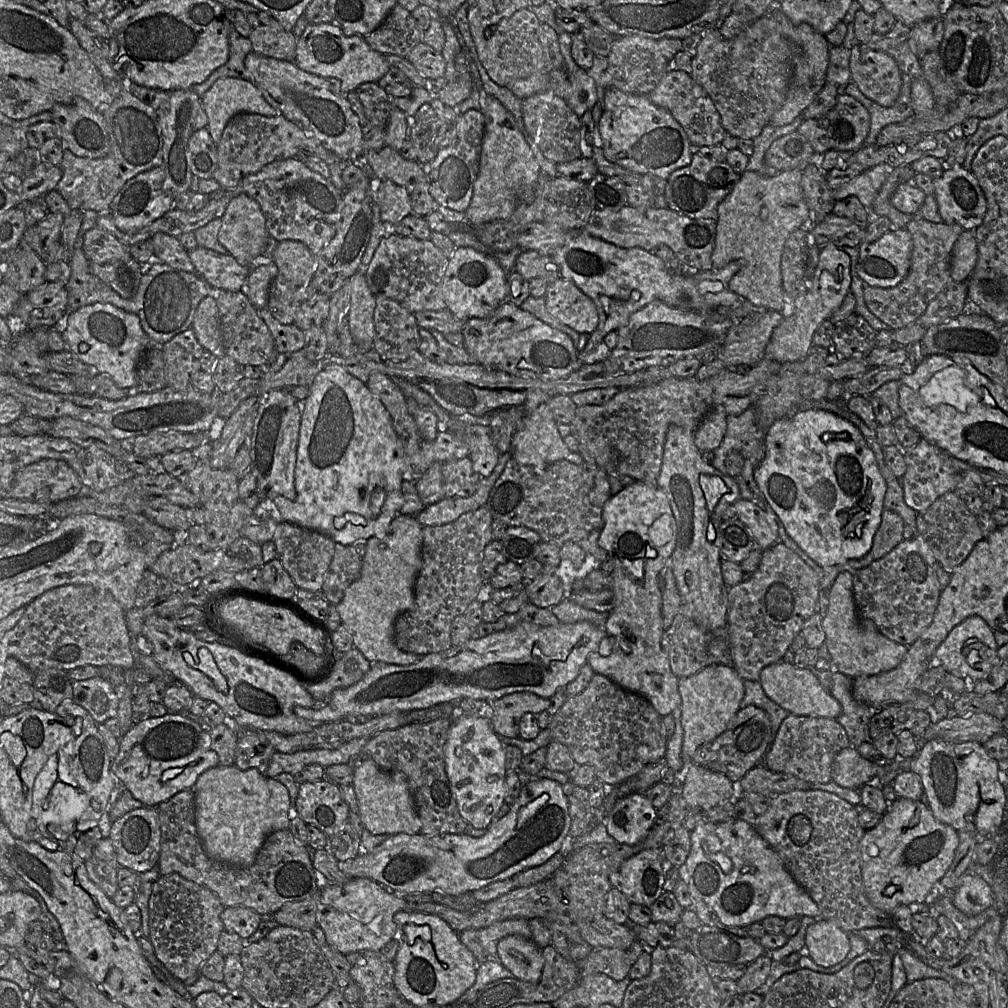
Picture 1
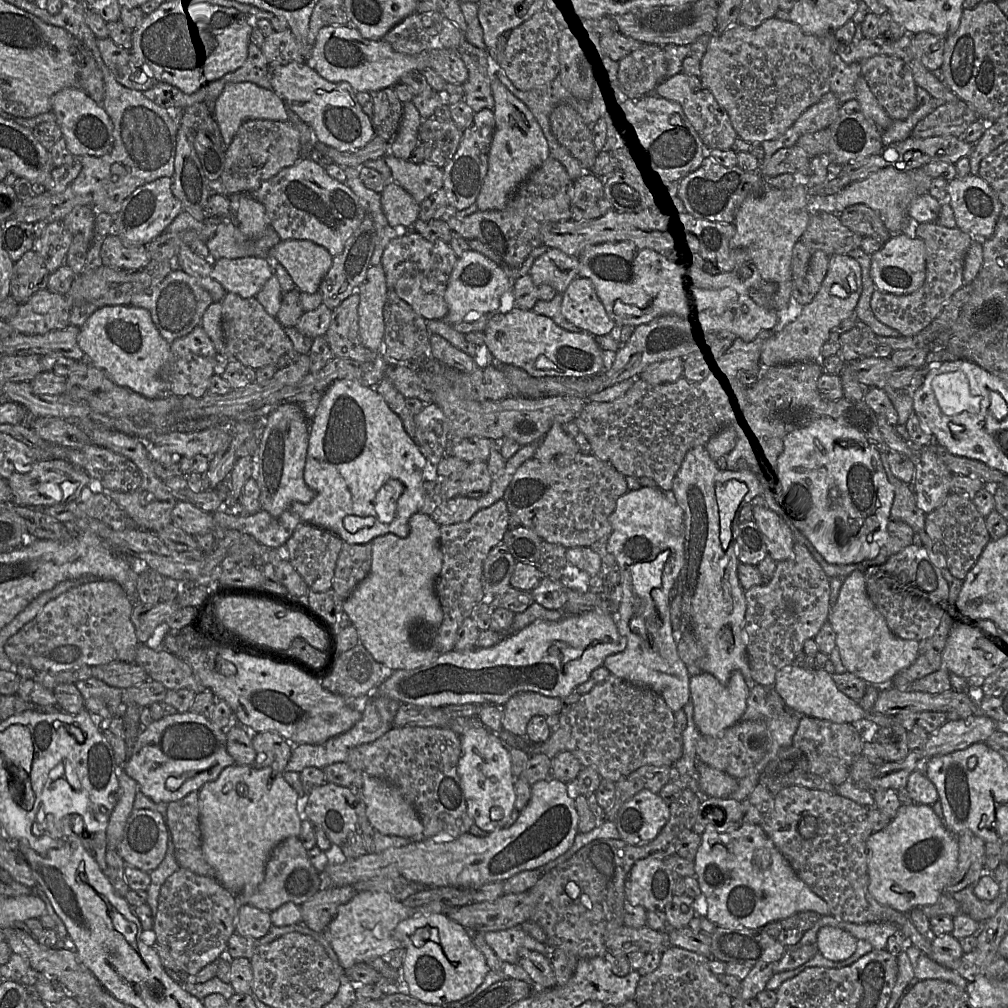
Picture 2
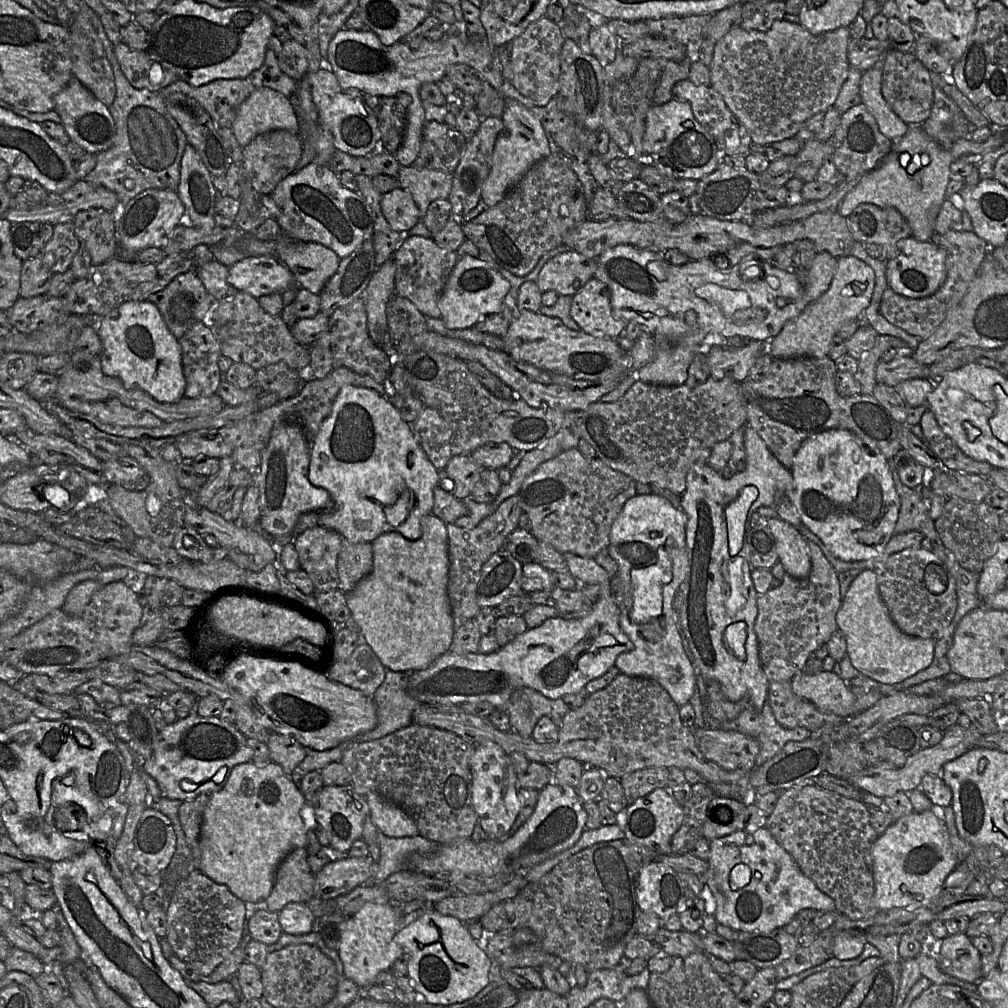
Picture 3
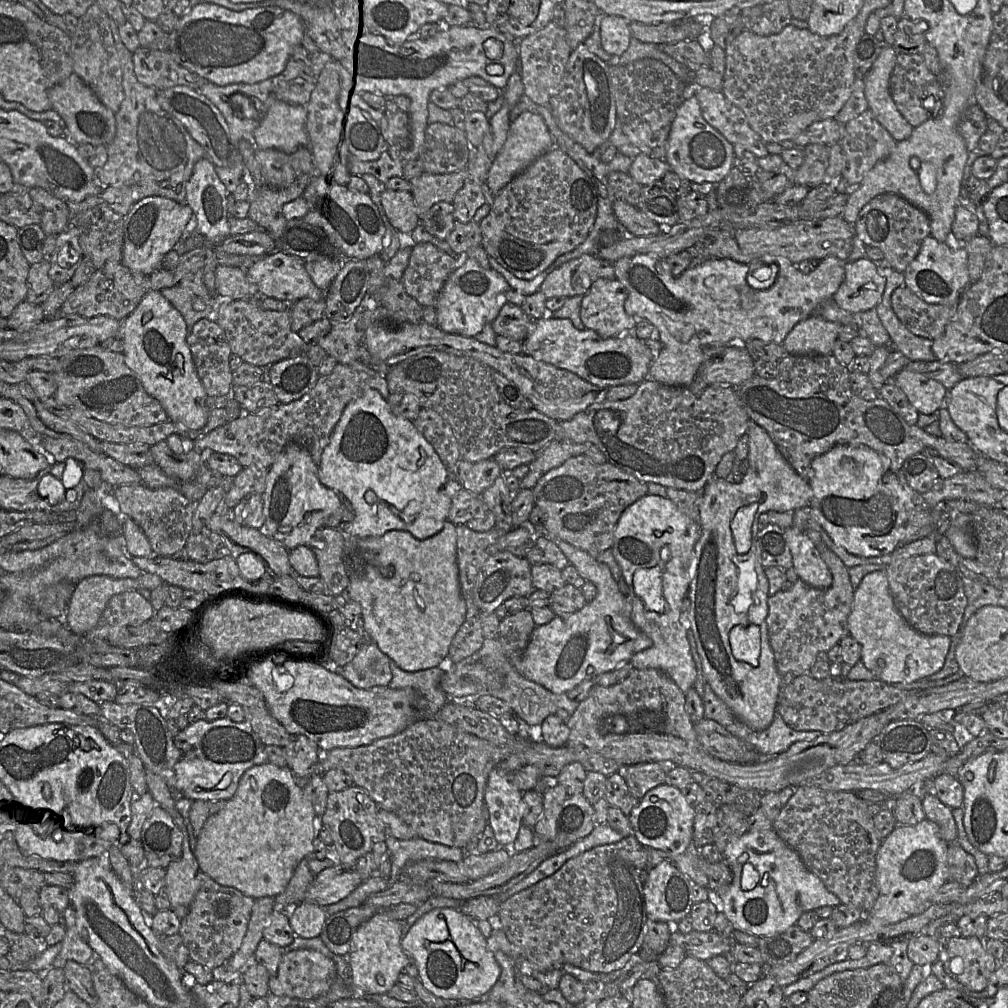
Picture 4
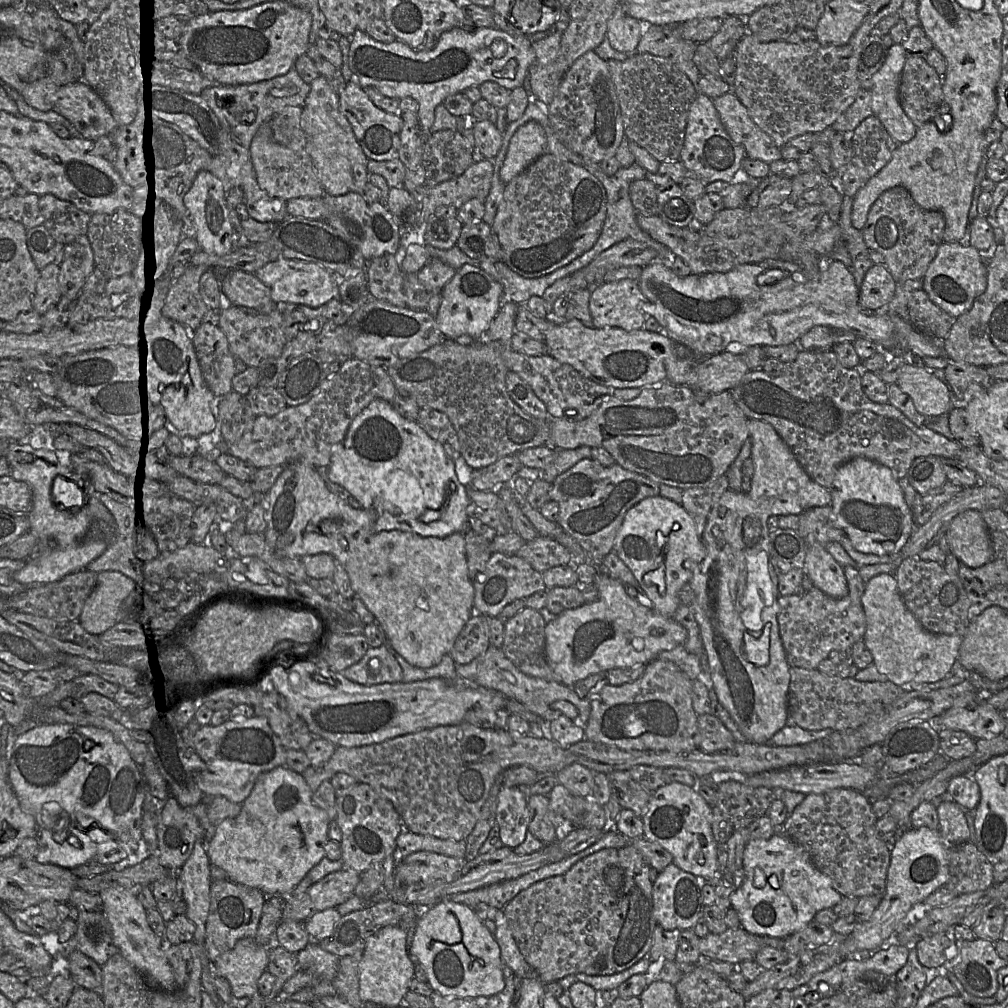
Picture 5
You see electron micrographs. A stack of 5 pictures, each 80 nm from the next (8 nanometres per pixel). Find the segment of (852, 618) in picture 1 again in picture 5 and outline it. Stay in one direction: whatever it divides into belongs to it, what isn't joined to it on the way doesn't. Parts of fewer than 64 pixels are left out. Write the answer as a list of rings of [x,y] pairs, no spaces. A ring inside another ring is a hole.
[[[883,573],[865,585],[862,605],[866,617],[864,642],[873,656],[873,664],[898,686],[909,682],[937,682],[946,678],[958,660],[963,636],[927,631],[906,607],[894,574]]]

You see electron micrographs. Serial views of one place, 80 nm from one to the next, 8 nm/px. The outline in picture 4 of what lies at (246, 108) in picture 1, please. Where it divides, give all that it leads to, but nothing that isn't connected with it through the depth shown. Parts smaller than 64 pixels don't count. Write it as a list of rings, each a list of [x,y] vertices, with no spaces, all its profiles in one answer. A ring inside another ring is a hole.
[[[282,101],[274,102],[253,133],[256,149],[277,149],[287,154],[307,146],[307,109]]]

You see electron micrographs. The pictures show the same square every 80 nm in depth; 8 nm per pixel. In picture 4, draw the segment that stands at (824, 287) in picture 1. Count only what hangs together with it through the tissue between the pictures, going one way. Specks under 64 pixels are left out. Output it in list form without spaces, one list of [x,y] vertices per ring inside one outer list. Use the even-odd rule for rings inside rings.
[[[869,258],[846,261],[845,276],[833,301],[853,315],[875,310],[883,295],[886,279],[878,264]],[[812,315],[792,328],[782,346],[789,355],[829,355],[832,353],[840,326]]]

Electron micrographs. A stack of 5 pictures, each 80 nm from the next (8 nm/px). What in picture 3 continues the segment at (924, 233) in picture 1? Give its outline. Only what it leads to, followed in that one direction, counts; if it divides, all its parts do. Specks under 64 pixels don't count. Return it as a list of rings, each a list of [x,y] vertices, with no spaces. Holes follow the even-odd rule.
[[[949,230],[933,238],[946,252],[946,278],[941,287],[931,296],[911,299],[887,288],[881,297],[879,311],[894,326],[920,339],[930,337],[945,319],[947,313],[962,299],[975,279],[981,265],[989,255],[990,246],[972,231]]]

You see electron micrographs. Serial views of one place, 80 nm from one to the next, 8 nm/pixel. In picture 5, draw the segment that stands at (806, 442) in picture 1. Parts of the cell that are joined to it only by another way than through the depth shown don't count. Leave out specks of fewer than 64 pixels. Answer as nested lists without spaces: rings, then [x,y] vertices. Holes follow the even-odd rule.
[[[864,457],[853,458],[837,469],[829,490],[832,498],[830,507],[834,525],[845,532],[853,547],[858,551],[887,555],[898,553],[908,542],[916,525],[898,479],[888,467]]]

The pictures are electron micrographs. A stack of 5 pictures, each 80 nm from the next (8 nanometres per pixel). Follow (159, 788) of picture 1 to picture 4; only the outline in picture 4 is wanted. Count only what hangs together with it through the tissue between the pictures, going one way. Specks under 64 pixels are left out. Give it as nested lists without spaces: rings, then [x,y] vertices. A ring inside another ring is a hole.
[[[202,719],[178,732],[175,742],[182,752],[174,766],[175,789],[193,801],[231,799],[242,775],[251,767],[268,762],[265,744],[247,721]]]

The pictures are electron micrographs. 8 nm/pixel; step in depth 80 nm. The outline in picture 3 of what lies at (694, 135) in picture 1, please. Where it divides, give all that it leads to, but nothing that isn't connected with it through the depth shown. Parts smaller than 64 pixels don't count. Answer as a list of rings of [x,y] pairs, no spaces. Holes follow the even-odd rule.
[[[685,79],[673,86],[672,93],[675,99],[685,100],[691,105],[695,119],[714,138],[720,151],[727,155],[747,156],[751,153],[753,143],[749,133],[728,108],[722,96],[711,86],[697,85],[690,79]]]

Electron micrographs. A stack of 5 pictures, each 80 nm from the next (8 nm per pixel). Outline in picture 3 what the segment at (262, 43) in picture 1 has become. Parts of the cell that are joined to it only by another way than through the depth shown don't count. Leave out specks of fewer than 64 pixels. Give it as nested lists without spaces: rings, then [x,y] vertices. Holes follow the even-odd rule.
[[[273,35],[269,49],[273,49],[278,57],[281,70],[300,81],[308,73],[309,61],[305,47],[294,39],[284,42]]]

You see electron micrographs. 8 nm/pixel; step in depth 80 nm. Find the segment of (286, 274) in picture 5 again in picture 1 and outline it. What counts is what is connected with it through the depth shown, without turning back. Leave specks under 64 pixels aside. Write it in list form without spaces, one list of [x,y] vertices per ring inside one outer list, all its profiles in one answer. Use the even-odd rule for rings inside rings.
[[[200,246],[189,250],[188,255],[196,274],[219,291],[241,292],[252,269],[229,254],[221,255]]]

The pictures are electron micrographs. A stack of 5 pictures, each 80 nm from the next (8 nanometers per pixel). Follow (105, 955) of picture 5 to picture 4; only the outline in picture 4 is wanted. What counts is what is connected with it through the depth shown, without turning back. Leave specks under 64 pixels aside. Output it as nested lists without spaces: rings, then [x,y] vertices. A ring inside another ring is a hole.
[[[72,908],[61,913],[62,924],[66,933],[61,941],[61,950],[53,962],[53,967],[63,969],[67,961],[72,960],[82,965],[91,965],[98,955],[82,938],[76,926],[75,913]]]

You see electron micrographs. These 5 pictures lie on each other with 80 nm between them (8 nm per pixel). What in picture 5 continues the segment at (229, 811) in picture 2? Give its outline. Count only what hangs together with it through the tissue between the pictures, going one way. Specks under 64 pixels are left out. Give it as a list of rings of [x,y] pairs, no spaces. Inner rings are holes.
[[[279,766],[271,771],[261,774],[255,782],[250,795],[241,804],[241,812],[239,815],[234,818],[225,819],[217,825],[213,837],[207,844],[206,853],[210,864],[222,869],[226,873],[228,880],[240,885],[257,888],[266,895],[282,895],[289,892],[305,876],[308,875],[309,871],[316,864],[318,864],[325,857],[324,844],[329,840],[328,826],[330,824],[330,820],[327,814],[313,803],[312,793],[313,792],[307,785],[304,778],[300,774],[286,768],[285,766]]]

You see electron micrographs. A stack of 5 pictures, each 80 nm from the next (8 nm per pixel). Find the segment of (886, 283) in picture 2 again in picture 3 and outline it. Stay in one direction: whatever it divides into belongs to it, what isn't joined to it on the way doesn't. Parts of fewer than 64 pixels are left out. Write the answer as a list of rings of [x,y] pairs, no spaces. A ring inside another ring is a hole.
[[[913,237],[901,240],[898,256],[885,261],[888,288],[911,299],[933,295],[945,281],[946,257],[945,250],[933,241],[920,241]]]

